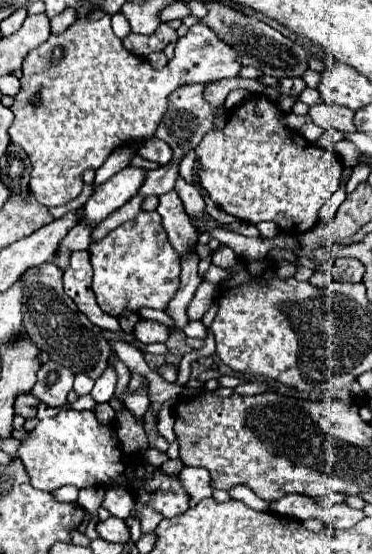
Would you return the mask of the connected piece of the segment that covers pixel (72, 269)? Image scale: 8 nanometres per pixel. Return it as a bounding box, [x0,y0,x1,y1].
[64,250,134,342]

